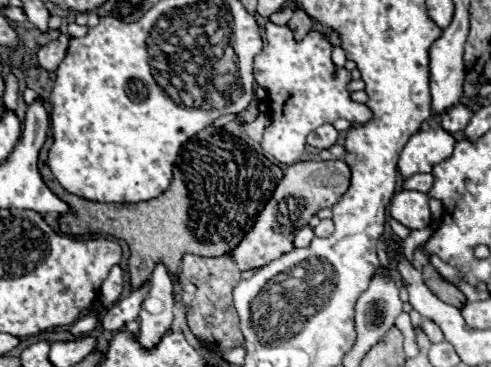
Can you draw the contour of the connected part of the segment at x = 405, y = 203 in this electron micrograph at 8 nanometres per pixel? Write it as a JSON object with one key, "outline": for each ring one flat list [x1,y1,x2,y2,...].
{"outline":[[402,190,392,198,390,216,410,230,422,230,430,226,432,214,428,208,428,194,416,190]]}

